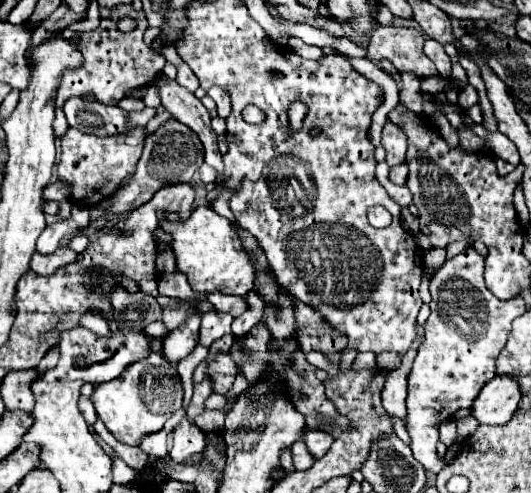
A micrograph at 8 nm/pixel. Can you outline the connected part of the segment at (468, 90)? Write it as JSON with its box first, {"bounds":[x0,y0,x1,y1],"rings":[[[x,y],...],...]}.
{"bounds":[458,85,478,111],"rings":[[[464,85],[462,89],[460,89],[460,95],[458,95],[458,107],[460,109],[464,109],[464,111],[468,111],[472,105],[476,105],[478,103],[478,93],[476,93],[476,89],[472,87],[472,85]]]}

